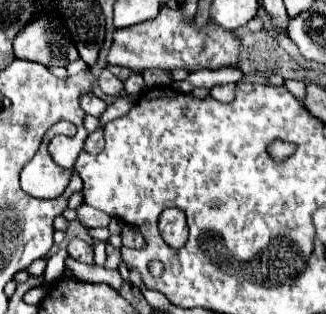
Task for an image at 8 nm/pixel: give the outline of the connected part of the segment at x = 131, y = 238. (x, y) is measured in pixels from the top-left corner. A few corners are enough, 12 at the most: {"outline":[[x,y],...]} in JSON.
{"outline":[[126,224],[120,236],[126,248],[142,248],[138,228]]}

